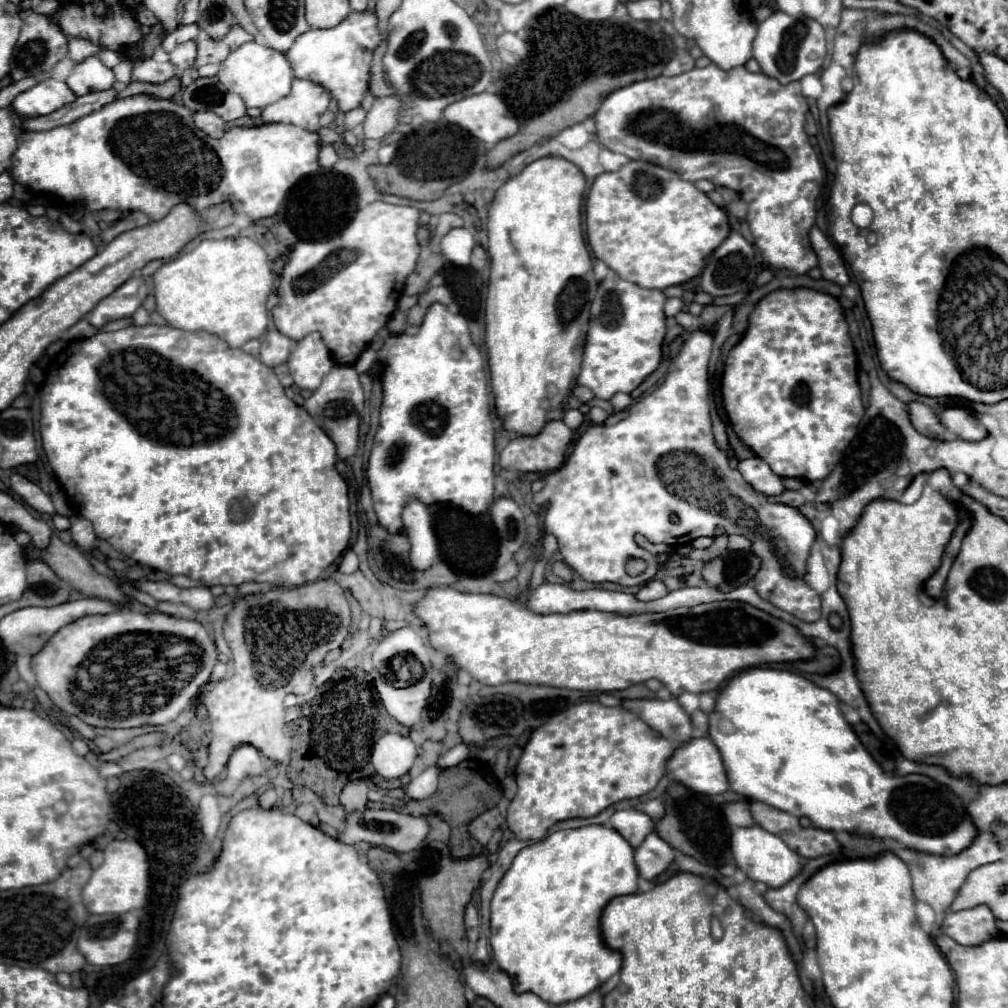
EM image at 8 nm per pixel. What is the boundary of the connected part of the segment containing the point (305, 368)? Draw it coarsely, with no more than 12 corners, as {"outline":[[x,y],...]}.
{"outline":[[317,332],[299,340],[289,372],[301,390],[315,390],[333,368]]}

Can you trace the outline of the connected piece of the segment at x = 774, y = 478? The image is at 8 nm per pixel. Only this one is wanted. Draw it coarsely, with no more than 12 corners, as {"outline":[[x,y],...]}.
{"outline":[[757,456],[739,462],[739,472],[757,492],[777,496],[781,478]]}

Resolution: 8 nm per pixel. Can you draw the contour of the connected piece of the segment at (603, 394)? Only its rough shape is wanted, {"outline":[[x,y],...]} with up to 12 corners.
{"outline":[[609,270],[577,384],[633,392],[657,370],[661,290]]}

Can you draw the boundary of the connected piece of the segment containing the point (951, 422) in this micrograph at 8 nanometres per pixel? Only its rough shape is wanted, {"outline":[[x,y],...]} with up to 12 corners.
{"outline":[[941,408],[937,418],[951,436],[977,442],[987,436],[967,408]]}

